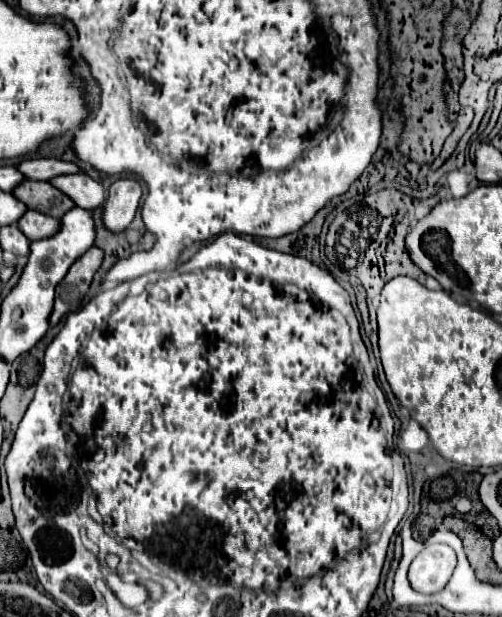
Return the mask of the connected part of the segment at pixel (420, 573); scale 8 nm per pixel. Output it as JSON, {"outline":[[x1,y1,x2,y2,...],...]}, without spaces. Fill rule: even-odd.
{"outline":[[428,545,410,565,408,581,420,593,438,593,444,589,456,567,456,553,448,545]]}

